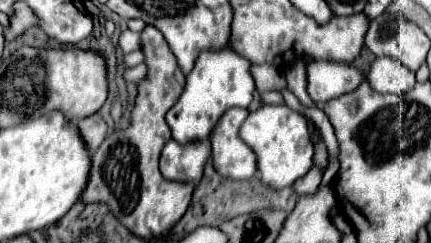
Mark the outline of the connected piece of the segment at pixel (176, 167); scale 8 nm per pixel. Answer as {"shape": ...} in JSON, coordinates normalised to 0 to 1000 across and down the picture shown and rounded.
{"shape":[[[394,572],[376,613],[371,704],[390,737],[459,761],[483,646],[487,646],[487,572],[445,580],[432,597]]]}

